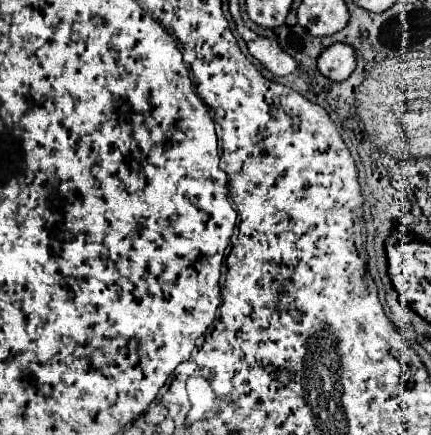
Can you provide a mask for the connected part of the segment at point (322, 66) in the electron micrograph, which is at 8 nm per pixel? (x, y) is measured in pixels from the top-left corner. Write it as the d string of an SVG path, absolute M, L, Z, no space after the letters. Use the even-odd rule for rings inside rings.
M336 42L318 56L318 70L330 80L336 82L346 80L354 72L354 68L356 68L356 50L346 42Z

